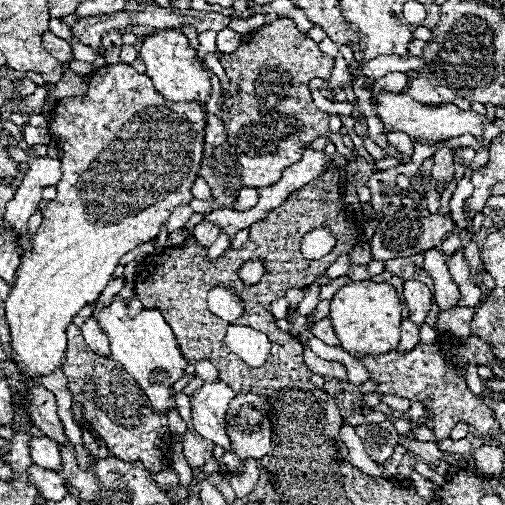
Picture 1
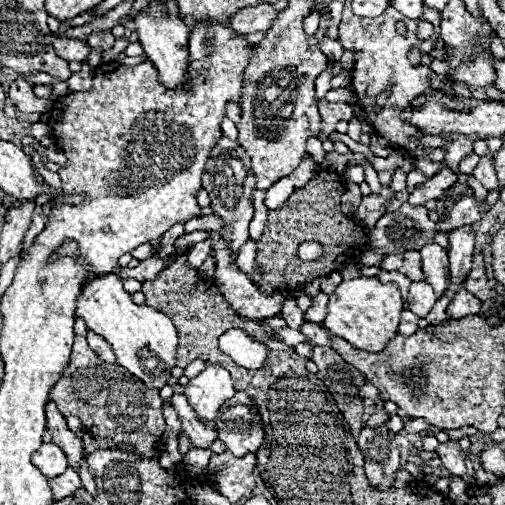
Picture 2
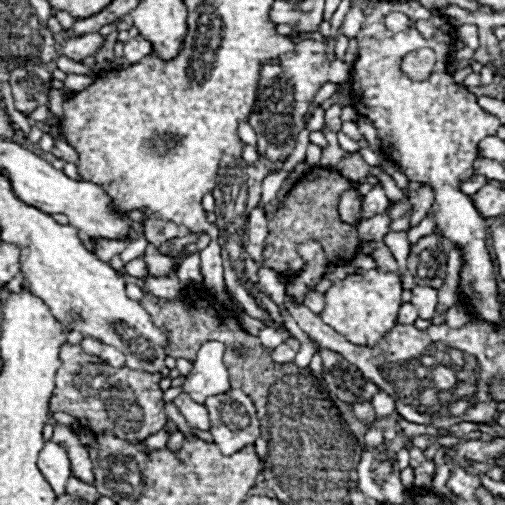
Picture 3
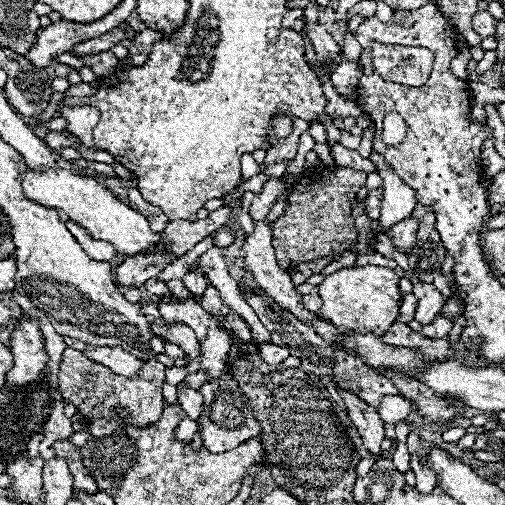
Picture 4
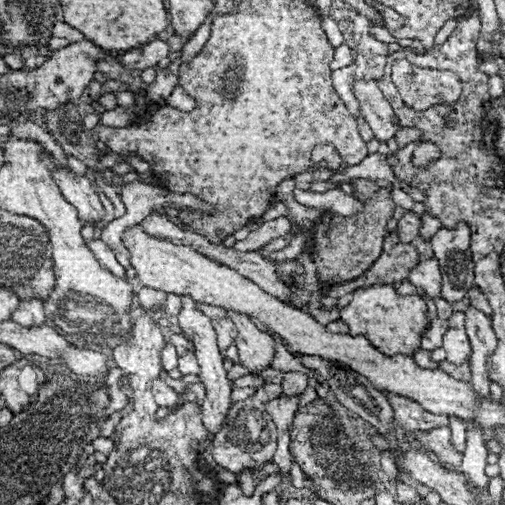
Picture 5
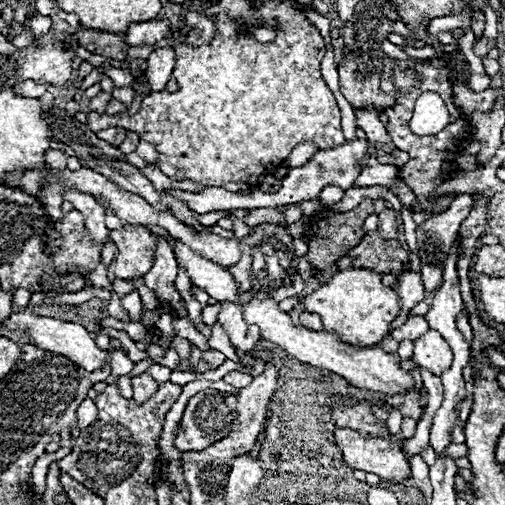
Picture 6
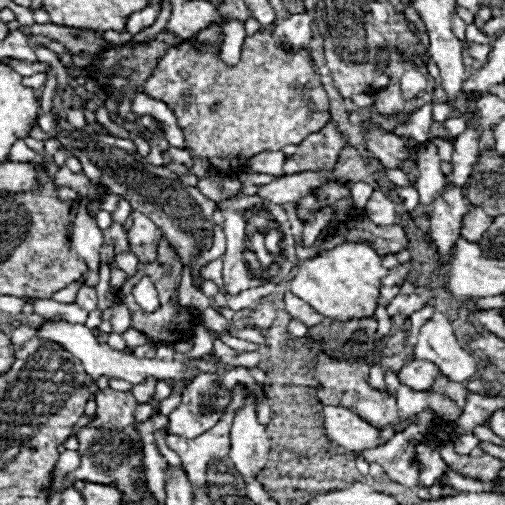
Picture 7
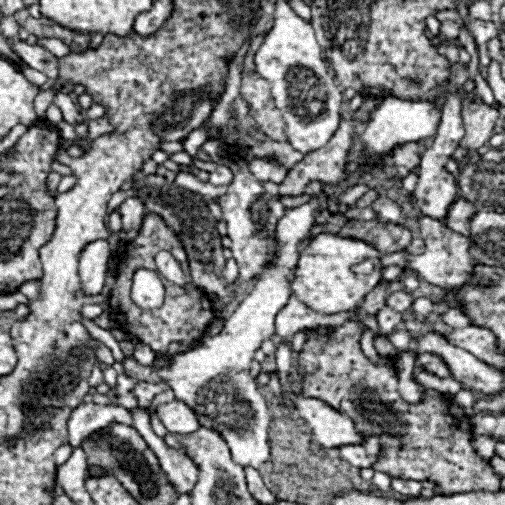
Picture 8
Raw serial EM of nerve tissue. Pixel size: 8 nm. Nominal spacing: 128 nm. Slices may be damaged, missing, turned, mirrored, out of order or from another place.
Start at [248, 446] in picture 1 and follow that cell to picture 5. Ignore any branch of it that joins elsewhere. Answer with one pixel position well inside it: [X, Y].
[249, 438]

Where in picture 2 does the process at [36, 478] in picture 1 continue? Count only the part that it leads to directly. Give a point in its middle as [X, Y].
[63, 487]

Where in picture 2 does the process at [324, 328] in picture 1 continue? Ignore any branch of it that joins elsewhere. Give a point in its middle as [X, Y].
[316, 336]

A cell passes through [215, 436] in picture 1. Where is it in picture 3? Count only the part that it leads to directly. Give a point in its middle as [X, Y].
[209, 378]

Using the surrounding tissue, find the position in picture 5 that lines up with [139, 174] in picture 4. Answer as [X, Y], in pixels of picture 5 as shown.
[170, 198]

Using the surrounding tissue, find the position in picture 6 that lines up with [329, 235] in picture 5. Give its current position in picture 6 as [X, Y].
[308, 226]

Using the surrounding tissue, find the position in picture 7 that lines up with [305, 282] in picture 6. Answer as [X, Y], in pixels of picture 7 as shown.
[299, 266]

